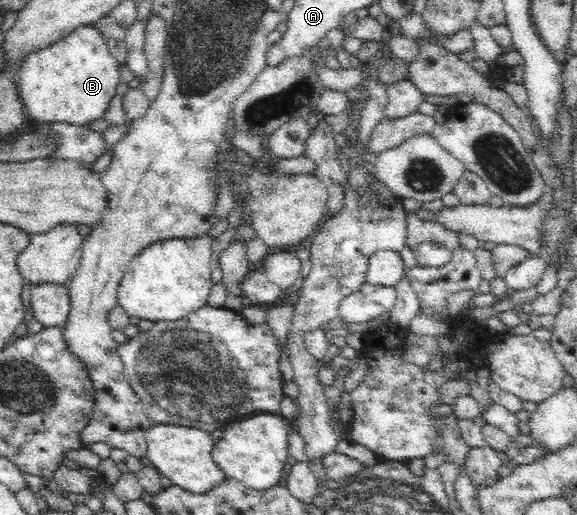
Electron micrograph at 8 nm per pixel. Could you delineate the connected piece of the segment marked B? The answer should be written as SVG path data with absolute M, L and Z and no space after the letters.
M91 25L81 26L59 42L27 54L24 66L19 70L16 79L19 96L29 121L67 122L73 126L89 127L95 120L101 120L109 108L109 102L115 96L117 86L121 83L119 66L120 64L110 55L102 34Z

